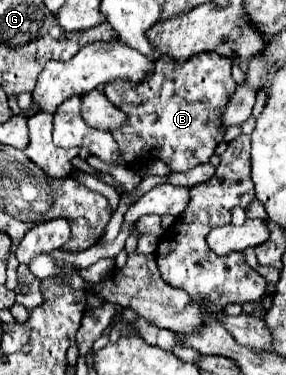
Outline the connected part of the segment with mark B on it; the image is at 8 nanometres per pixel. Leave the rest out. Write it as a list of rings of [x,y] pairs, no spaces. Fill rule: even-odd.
[[[199,53],[193,55],[183,65],[177,65],[171,59],[161,59],[155,63],[153,73],[141,81],[141,83],[129,83],[129,81],[113,81],[105,87],[105,95],[113,105],[117,105],[129,121],[121,125],[121,129],[113,129],[111,135],[117,141],[117,149],[121,153],[121,165],[131,163],[145,163],[151,159],[163,161],[171,171],[185,171],[193,165],[207,163],[211,155],[215,153],[217,145],[223,141],[225,127],[223,127],[223,111],[235,93],[235,81],[231,77],[231,65],[227,57],[221,57],[219,53]]]

